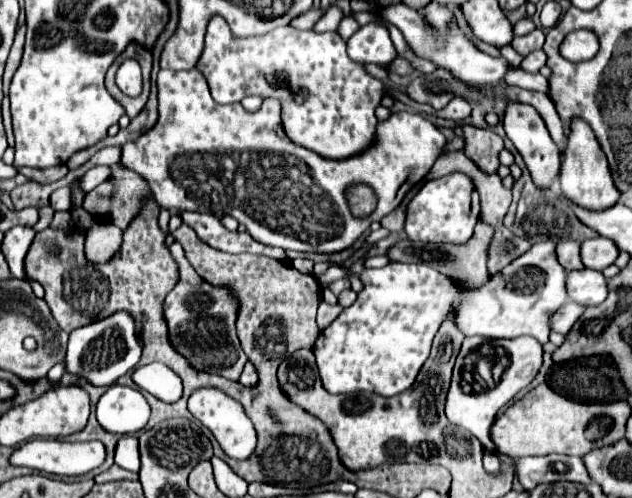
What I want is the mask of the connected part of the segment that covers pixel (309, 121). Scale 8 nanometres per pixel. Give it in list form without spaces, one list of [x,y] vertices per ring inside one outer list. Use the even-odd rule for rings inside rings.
[[[211,19],[205,49],[197,63],[217,103],[239,103],[247,95],[281,101],[283,127],[291,141],[323,159],[349,159],[375,143],[375,109],[385,91],[383,83],[345,53],[339,33],[277,27],[259,37],[235,37],[225,19]]]

